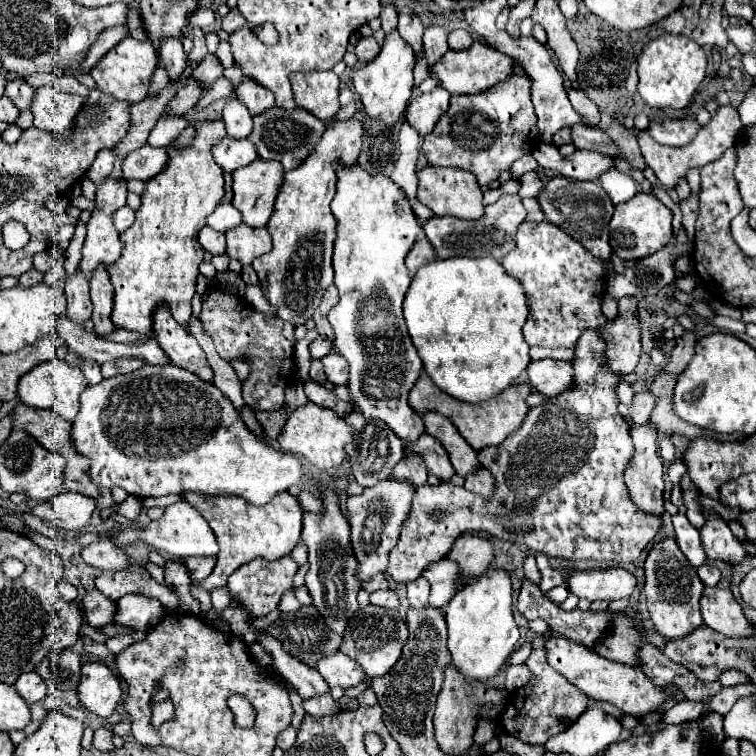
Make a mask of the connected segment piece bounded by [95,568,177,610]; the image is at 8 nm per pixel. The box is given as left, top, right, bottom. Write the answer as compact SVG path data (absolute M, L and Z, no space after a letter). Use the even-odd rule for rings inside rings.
M129 568L129 572L101 572L101 576L95 578L95 588L109 596L109 600L119 600L125 594L145 594L157 598L165 608L177 610L177 594L147 576L143 568Z

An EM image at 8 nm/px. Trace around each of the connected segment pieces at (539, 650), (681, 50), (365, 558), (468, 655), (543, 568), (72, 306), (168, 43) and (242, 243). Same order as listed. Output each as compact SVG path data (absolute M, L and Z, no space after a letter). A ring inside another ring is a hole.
M537 636L533 640L533 652L527 658L527 666L531 668L535 680L513 692L509 698L509 706L505 708L503 716L499 716L499 726L517 736L519 740L527 742L527 744L545 744L553 734L557 734L555 730L565 730L567 724L571 724L573 720L577 720L577 716L581 716L581 712L587 708L587 696L579 690L579 688L571 688L571 682L567 682L561 674L553 672L553 668L547 664L545 660L545 636ZM515 708L519 708L519 728L515 730ZM559 718L567 718L567 724L561 724Z
M663 34L651 40L641 50L637 58L637 74L639 74L637 94L647 106L681 110L691 104L693 94L697 92L697 88L703 84L707 76L707 56L697 42L685 36Z
M383 480L375 484L373 488L365 488L361 496L351 496L347 500L347 512L349 512L349 526L351 526L351 544L353 544L353 556L357 558L357 580L365 582L371 580L371 576L385 572L387 568L387 554L397 544L401 522L409 514L411 498L413 498L415 486L407 482L397 480Z
M489 566L475 582L459 590L453 600L445 606L445 620L449 630L449 650L453 664L469 680L487 680L493 678L499 668L513 654L519 640L519 628L513 618L513 594L511 594L511 576L507 570Z
M535 554L535 558L537 558L539 572L541 572L541 582L539 582L539 588L541 588L541 590L547 592L547 590L551 590L553 586L559 586L559 584L565 582L563 576L561 576L561 572L549 564L549 558L547 558L545 554Z
M77 270L73 276L65 278L65 286L63 286L67 296L67 318L77 326L89 322L93 310L93 304L89 300L89 284L85 280L87 280L85 274Z
M175 38L163 40L161 42L161 66L167 70L167 76L171 80L177 80L177 76L185 72L185 64L187 64L187 56L183 52L181 40L175 40Z
M239 224L225 232L227 236L227 256L231 260L239 260L243 266L249 266L257 256L271 250L271 236L265 228L251 228L247 224Z

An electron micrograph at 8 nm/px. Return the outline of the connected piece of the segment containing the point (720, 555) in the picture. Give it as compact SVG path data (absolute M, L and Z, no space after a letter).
M709 520L701 530L701 544L709 560L719 560L727 564L741 564L747 550L745 544L729 530L725 520Z

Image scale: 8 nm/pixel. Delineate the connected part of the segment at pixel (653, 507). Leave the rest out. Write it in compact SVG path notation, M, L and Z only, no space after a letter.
M649 422L643 426L633 426L631 438L635 444L633 460L625 472L625 484L633 502L659 516L663 512L663 462L657 452L657 432L649 428Z

